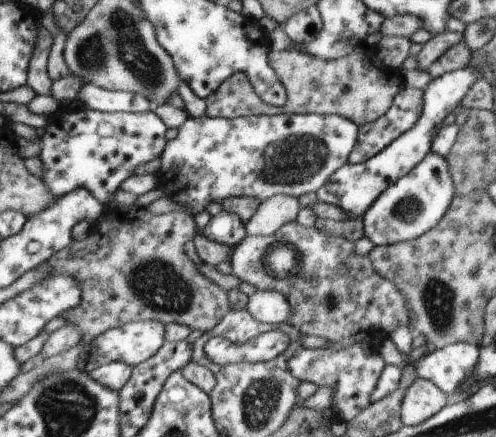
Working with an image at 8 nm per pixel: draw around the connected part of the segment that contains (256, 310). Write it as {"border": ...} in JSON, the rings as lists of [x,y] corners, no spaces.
{"border":[[[258,290],[249,296],[247,310],[260,323],[278,325],[290,317],[292,305],[280,292]]]}

